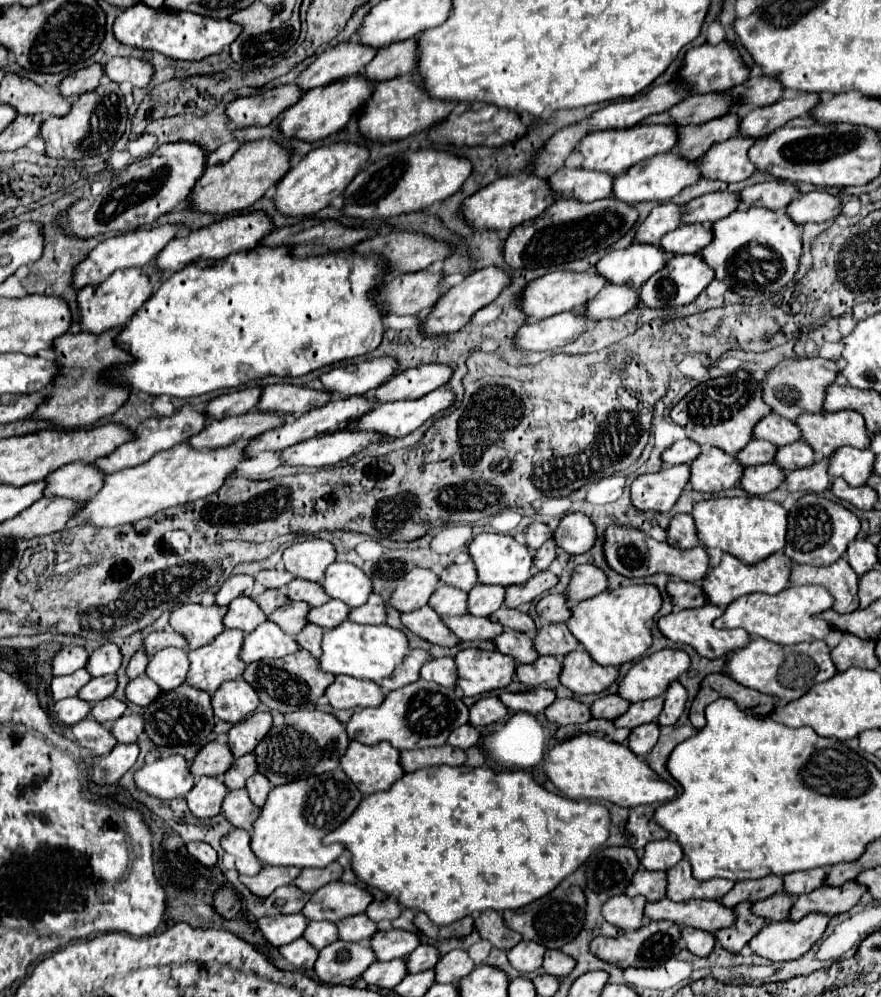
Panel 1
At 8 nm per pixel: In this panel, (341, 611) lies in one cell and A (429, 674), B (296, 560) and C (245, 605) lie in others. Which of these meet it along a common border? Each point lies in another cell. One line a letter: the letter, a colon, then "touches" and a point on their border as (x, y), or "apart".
A: apart
B: apart
C: apart

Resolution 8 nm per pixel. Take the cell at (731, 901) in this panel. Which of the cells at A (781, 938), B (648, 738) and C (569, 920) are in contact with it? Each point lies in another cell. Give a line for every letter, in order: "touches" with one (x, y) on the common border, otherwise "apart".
A: apart
B: apart
C: apart

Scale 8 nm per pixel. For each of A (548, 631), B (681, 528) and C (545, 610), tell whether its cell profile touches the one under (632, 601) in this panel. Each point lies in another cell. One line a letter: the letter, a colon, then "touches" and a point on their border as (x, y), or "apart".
A: touches (573, 635)
B: apart
C: touches (569, 612)

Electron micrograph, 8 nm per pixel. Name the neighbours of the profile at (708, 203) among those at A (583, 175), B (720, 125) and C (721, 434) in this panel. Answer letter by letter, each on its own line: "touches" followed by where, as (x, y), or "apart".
A: apart
B: apart
C: apart

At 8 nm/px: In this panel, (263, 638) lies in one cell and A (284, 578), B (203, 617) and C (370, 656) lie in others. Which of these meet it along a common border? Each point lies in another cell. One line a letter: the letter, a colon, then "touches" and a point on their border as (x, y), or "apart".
A: apart
B: apart
C: apart

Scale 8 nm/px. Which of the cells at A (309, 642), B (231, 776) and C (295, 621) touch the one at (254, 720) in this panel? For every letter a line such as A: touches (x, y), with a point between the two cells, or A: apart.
A: apart
B: touches (243, 754)
C: apart

